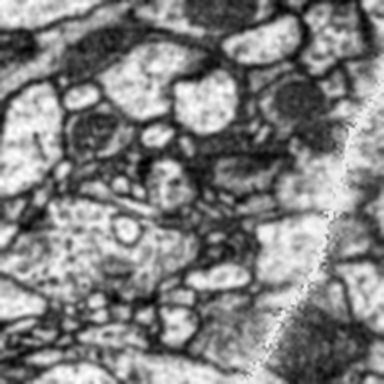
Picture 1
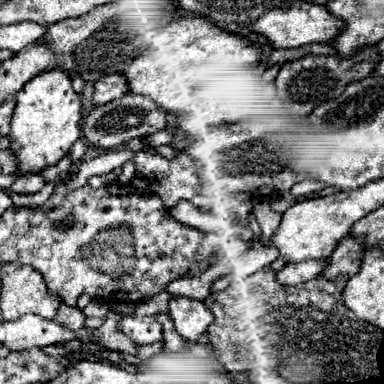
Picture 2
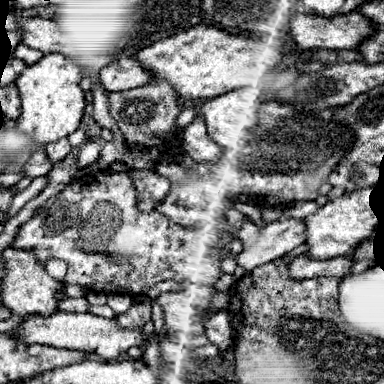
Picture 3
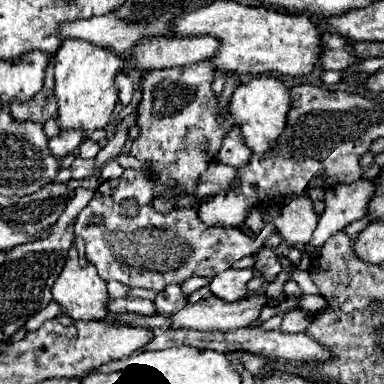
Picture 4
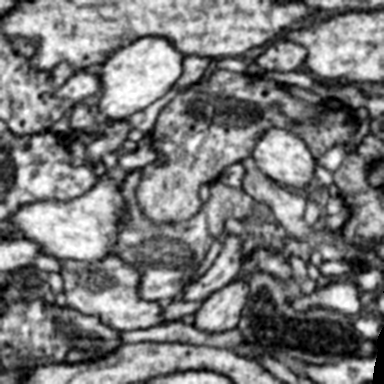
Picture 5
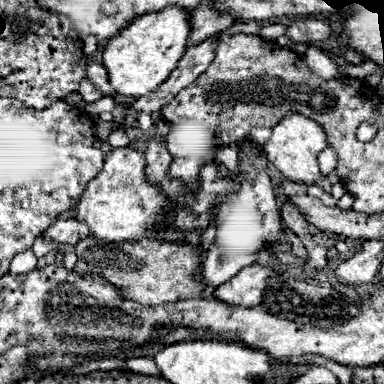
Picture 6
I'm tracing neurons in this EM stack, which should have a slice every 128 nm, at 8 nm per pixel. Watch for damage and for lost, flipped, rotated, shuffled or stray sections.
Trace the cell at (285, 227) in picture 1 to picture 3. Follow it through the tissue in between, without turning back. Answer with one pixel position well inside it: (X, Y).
(337, 227)

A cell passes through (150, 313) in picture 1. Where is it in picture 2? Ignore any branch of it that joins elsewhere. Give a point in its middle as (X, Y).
(174, 345)

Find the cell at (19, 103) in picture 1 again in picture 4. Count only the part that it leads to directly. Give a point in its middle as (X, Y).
(84, 85)

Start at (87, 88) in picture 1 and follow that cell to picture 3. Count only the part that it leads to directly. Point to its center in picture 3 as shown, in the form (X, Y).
(124, 75)

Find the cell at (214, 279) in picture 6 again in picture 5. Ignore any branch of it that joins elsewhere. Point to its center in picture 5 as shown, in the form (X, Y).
(175, 311)

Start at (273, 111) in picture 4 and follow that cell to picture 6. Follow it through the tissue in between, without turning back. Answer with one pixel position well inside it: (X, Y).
(293, 153)

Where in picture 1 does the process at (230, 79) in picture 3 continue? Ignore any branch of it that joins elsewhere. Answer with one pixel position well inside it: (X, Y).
(140, 80)

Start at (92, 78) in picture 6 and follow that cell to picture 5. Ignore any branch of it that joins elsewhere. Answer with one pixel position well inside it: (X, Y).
(81, 86)

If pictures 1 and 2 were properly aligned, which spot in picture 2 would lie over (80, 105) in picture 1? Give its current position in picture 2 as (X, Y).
(84, 103)

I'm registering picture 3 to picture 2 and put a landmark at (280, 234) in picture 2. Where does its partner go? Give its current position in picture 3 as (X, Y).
(271, 238)

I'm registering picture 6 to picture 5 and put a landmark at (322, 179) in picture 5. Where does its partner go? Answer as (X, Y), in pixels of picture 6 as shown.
(327, 165)

